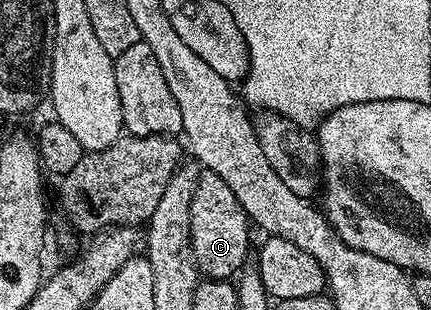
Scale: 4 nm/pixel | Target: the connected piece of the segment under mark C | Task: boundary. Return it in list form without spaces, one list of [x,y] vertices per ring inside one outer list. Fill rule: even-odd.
[[[200,170],[197,187],[193,189],[193,199],[189,205],[189,225],[191,252],[200,276],[227,281],[244,270],[243,262],[247,259],[247,246],[251,243],[253,227],[241,201],[237,201],[233,189],[229,189],[229,185],[225,185],[217,173]]]

